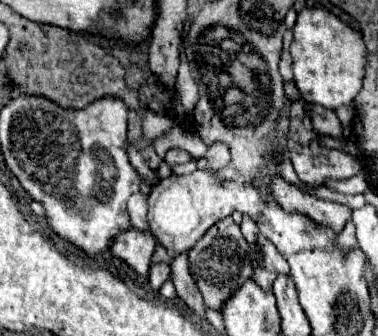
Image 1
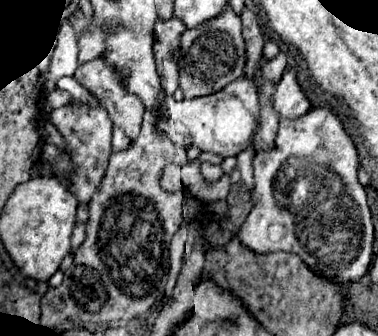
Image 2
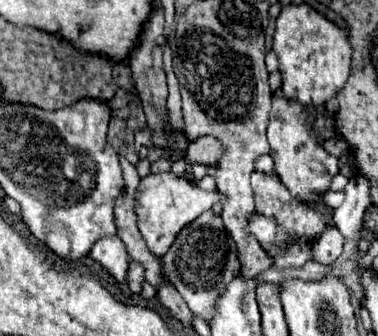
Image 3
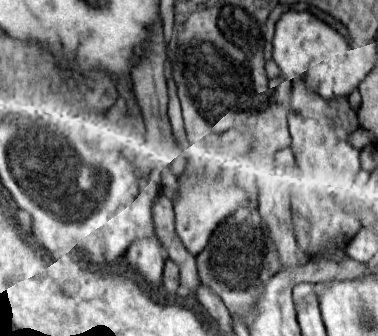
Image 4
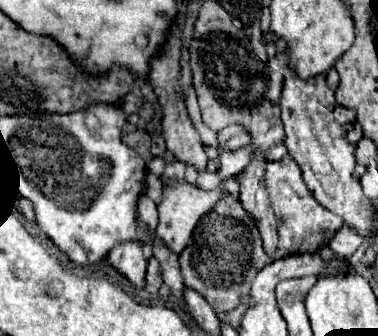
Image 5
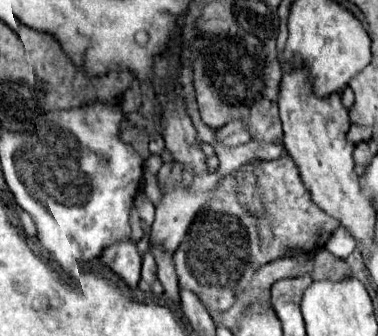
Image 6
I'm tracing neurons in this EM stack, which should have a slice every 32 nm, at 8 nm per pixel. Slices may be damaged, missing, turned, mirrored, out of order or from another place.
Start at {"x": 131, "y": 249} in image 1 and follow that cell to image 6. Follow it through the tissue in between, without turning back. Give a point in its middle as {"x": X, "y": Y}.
{"x": 124, "y": 259}

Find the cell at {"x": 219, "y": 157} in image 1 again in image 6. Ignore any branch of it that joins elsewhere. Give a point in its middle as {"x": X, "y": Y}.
{"x": 236, "y": 133}

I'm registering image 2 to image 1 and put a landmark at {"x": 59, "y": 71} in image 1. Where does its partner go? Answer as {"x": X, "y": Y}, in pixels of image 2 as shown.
{"x": 288, "y": 295}

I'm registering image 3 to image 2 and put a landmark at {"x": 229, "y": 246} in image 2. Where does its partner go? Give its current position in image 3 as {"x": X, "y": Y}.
{"x": 113, "y": 91}

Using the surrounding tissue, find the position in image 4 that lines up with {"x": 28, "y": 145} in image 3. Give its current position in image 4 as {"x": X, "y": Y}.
{"x": 42, "y": 157}

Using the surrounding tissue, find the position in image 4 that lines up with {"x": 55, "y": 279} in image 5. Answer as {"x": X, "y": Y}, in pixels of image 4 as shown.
{"x": 71, "y": 279}

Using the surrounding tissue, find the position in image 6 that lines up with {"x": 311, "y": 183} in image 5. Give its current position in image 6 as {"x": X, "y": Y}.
{"x": 308, "y": 183}

